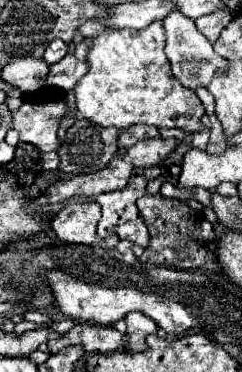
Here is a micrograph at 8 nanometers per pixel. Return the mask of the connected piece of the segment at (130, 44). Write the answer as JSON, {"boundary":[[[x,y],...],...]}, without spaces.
{"boundary":[[[153,21],[149,27],[141,31],[131,29],[107,29],[87,39],[87,65],[89,71],[81,77],[81,81],[75,85],[77,95],[77,117],[89,119],[95,125],[101,127],[117,127],[125,129],[135,123],[147,123],[155,127],[177,127],[183,131],[199,131],[203,129],[201,117],[205,113],[201,101],[197,99],[195,91],[185,89],[177,77],[173,77],[173,71],[169,69],[169,59],[165,57],[165,31],[161,21]]]}

